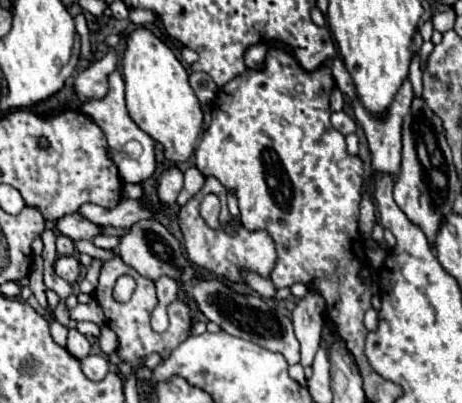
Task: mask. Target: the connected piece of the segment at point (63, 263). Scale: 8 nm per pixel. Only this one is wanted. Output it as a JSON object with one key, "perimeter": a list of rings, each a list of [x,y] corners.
{"perimeter":[[[58,257],[58,261],[54,263],[54,271],[64,281],[74,283],[78,279],[78,273],[80,273],[80,263],[76,257]]]}

